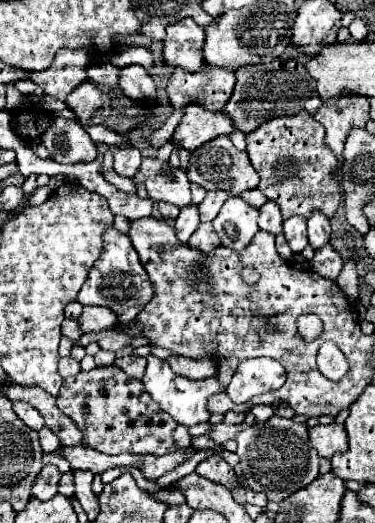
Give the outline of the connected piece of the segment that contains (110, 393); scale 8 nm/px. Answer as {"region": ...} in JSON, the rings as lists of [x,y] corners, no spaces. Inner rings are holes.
{"region":[[[112,365],[66,377],[60,395],[56,397],[56,405],[82,431],[82,445],[108,455],[166,455],[192,447],[188,427],[178,425],[166,411],[162,411],[150,393],[144,391],[142,381],[126,377],[122,369],[114,369]]]}

